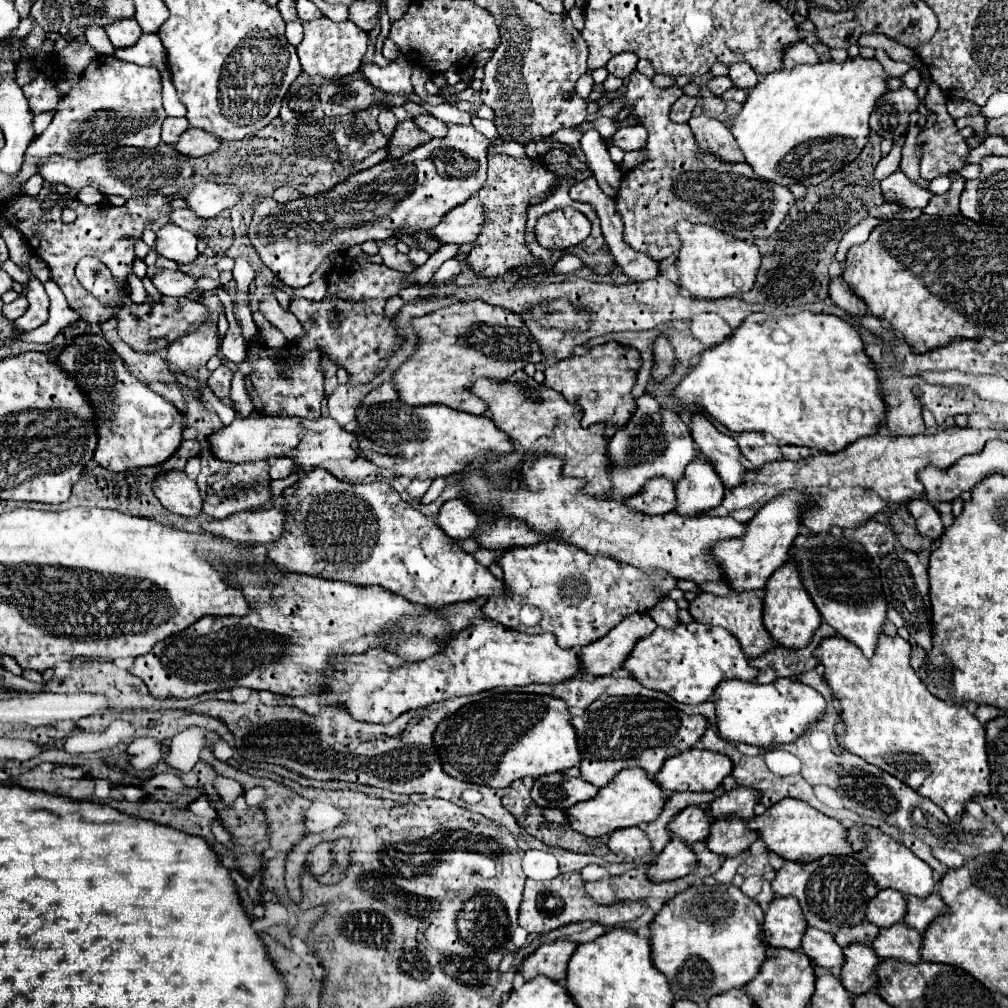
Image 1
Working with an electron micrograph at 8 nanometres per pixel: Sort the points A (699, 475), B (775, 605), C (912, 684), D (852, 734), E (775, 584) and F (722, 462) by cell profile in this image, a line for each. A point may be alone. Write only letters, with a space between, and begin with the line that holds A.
A
B E
C D
F

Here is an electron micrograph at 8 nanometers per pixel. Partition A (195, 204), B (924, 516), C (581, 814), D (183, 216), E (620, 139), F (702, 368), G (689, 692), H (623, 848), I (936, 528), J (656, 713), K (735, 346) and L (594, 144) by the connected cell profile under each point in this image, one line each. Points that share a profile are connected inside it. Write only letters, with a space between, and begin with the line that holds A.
A
B I
C
D
E
F K
G
H
J
L

